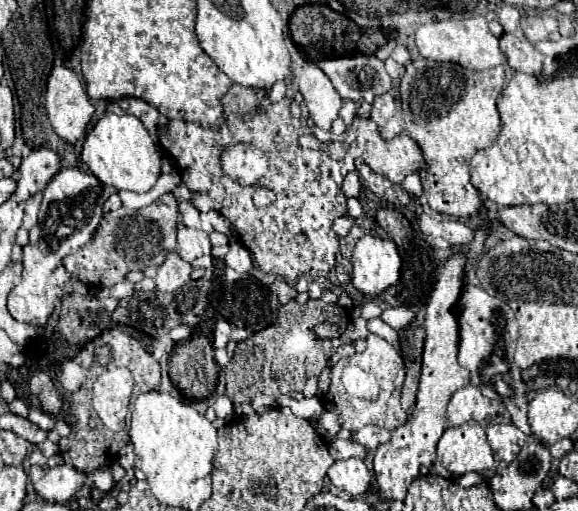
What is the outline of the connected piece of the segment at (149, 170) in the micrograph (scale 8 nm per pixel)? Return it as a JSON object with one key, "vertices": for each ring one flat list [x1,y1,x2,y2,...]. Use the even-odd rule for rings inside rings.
{"vertices":[[106,113,96,127,88,133,82,149,82,161,86,169,96,175,104,185,112,185,118,191,134,191,146,193,152,189,156,179,160,177,160,151,144,123,134,115,114,115]]}

